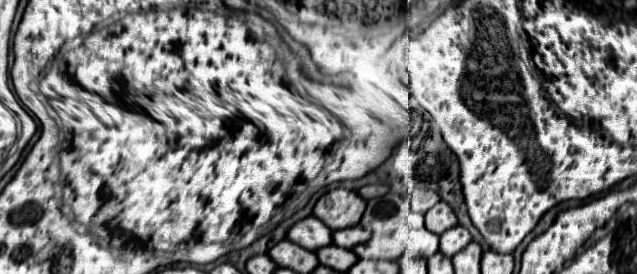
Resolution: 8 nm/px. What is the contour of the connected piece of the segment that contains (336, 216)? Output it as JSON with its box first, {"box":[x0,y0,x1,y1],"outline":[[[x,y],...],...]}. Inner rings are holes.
{"box":[314,188,366,232],"outline":[[[334,188],[318,200],[314,216],[322,220],[332,232],[336,232],[342,228],[356,226],[364,214],[364,208],[366,200],[360,198],[356,192]]]}

